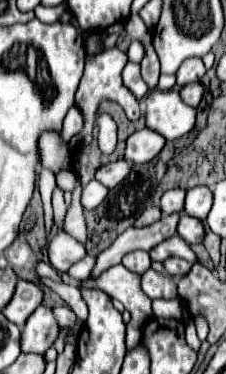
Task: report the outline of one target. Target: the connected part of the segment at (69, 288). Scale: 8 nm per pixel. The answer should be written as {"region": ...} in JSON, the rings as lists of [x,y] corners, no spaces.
{"region":[[[41,279],[39,281],[43,287],[51,287],[55,293],[59,293],[59,297],[75,311],[75,315],[85,321],[87,319],[87,305],[79,293],[79,289],[75,287],[75,283],[53,283],[51,279]]]}

